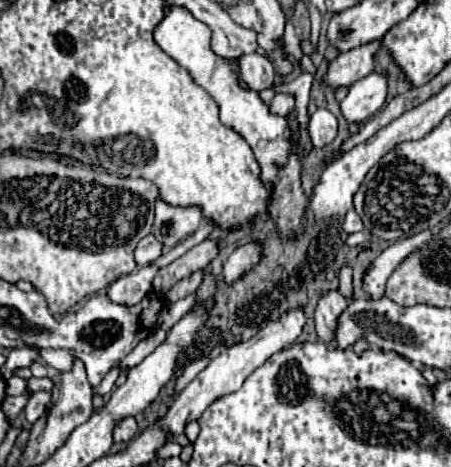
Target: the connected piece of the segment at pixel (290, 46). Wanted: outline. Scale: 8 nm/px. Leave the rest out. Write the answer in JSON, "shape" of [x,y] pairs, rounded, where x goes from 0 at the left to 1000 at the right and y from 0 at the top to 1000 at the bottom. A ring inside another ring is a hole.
{"shape":[[[634,49],[634,66],[630,66],[630,105],[634,113],[643,113],[652,126],[665,131],[670,122],[670,101],[665,101],[665,84],[652,71],[652,54]]]}

